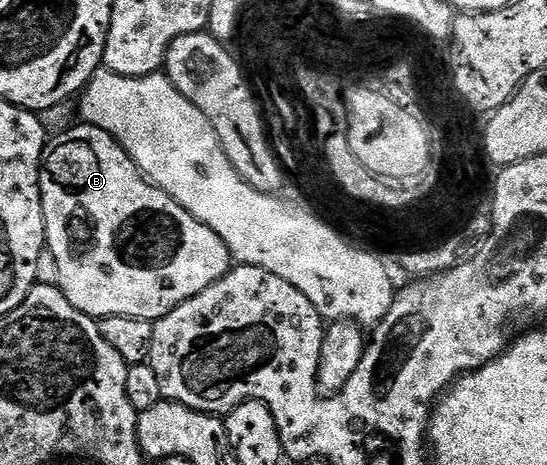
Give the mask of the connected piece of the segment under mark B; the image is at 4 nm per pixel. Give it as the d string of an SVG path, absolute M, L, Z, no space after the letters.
M76 123L73 129L47 142L40 190L46 223L44 240L58 263L58 288L88 317L126 315L155 323L186 299L194 299L194 295L218 283L233 268L232 252L222 238L147 180L123 145L96 125Z

